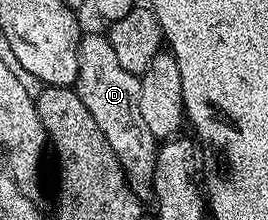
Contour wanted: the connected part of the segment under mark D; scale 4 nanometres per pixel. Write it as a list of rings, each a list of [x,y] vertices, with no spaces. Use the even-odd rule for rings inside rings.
[[[84,32],[80,36],[77,79],[73,88],[78,93],[81,103],[85,103],[89,115],[93,115],[93,123],[101,127],[101,135],[109,139],[109,147],[113,147],[113,155],[117,155],[131,190],[139,196],[140,202],[150,202],[155,196],[157,138],[153,131],[149,131],[149,127],[145,127],[145,118],[141,115],[139,77],[125,71],[125,67],[117,63],[117,55],[102,32]]]

